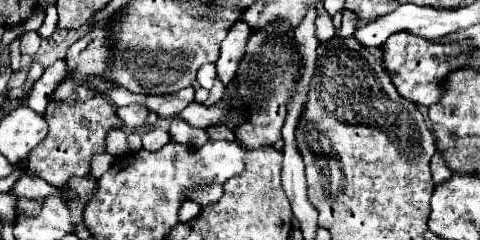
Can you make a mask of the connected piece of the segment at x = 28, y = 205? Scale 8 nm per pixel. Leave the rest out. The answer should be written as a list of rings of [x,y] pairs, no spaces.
[[[19,198],[19,204],[17,204],[17,212],[25,212],[27,216],[33,216],[41,206],[41,200],[27,200],[27,198]]]

